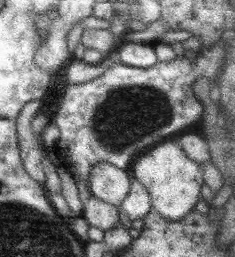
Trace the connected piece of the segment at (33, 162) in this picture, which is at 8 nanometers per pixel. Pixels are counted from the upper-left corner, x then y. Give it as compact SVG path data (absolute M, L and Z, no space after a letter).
M36 99L26 103L20 117L17 119L19 146L25 169L32 179L45 185L47 174L44 169L45 146L41 133L36 134L32 127L32 119L41 114L42 101Z

